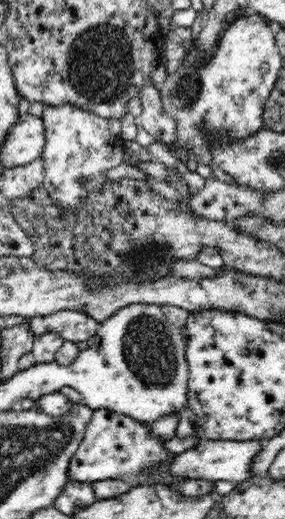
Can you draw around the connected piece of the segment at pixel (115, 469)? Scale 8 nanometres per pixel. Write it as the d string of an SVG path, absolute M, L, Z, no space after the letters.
M94 410L91 420L85 429L83 441L79 449L70 457L68 482L95 483L101 480L121 480L131 485L163 484L171 485L185 496L201 496L214 491L214 483L198 482L197 480L178 480L178 478L162 478L160 474L144 476L144 469L173 459L174 456L164 448L164 442L149 435L149 426L141 425L127 415L111 410Z

